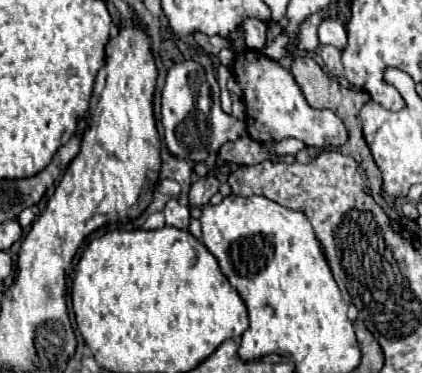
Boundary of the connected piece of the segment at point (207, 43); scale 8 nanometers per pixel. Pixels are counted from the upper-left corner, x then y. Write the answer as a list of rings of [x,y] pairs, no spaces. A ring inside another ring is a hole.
[[[195,33],[193,37],[195,37],[195,41],[197,41],[207,53],[213,53],[213,55],[219,55],[221,49],[231,49],[231,43],[229,43],[227,39],[223,39],[223,37],[207,37],[207,35],[203,35],[203,33]]]

